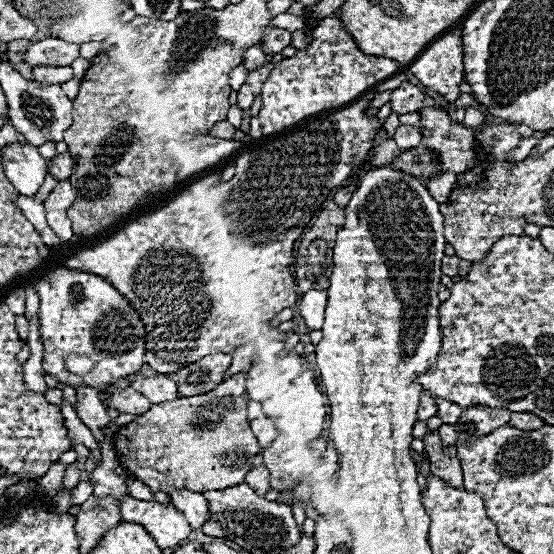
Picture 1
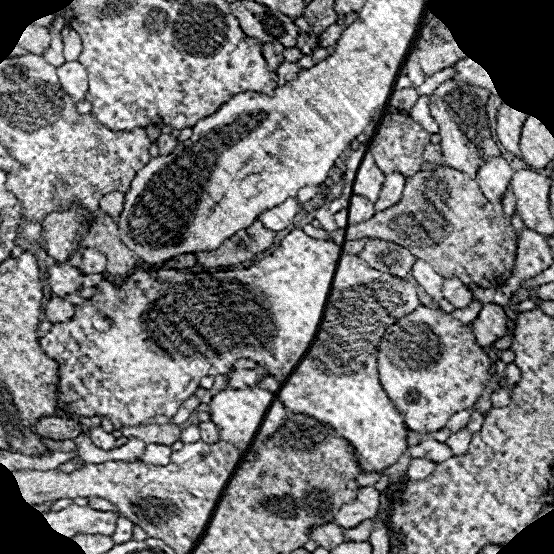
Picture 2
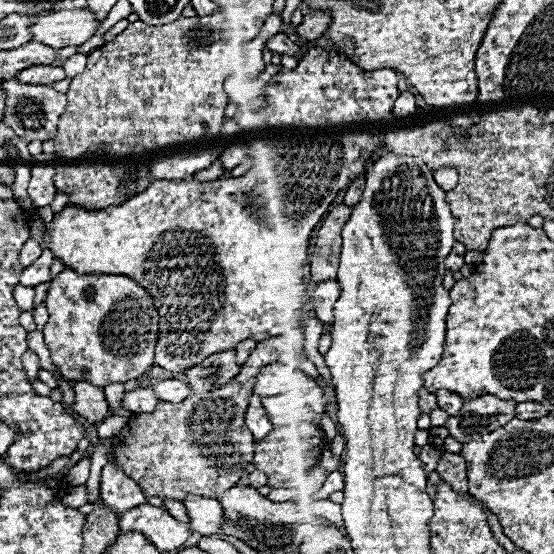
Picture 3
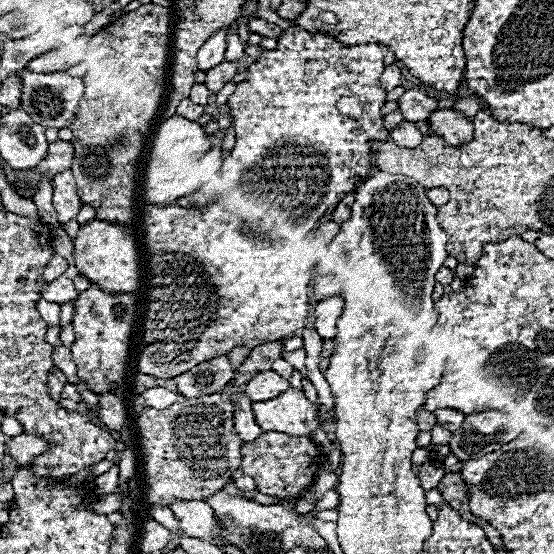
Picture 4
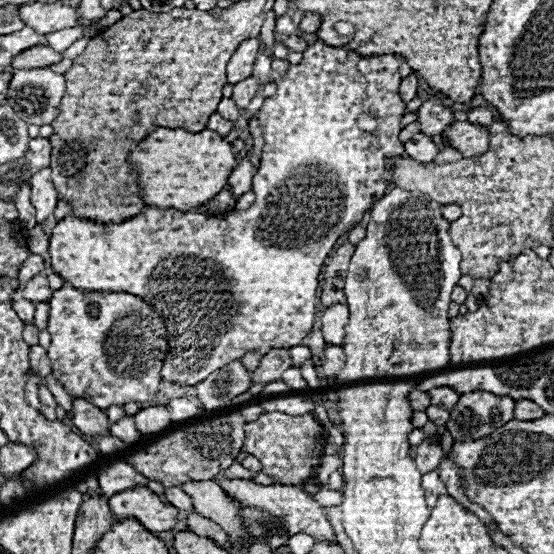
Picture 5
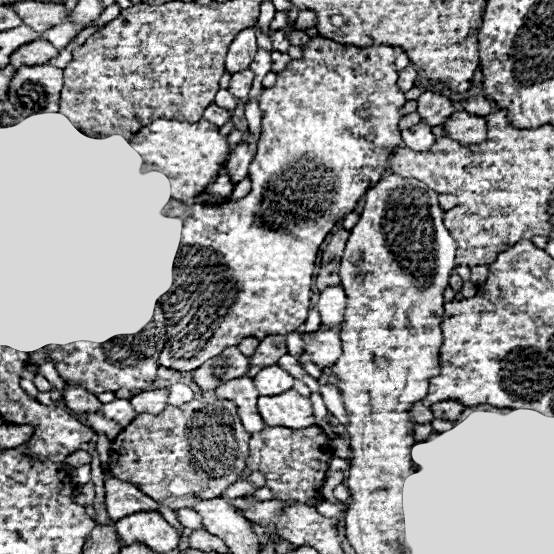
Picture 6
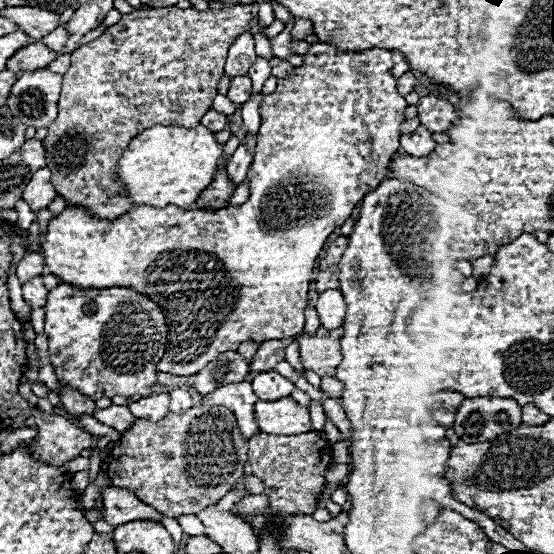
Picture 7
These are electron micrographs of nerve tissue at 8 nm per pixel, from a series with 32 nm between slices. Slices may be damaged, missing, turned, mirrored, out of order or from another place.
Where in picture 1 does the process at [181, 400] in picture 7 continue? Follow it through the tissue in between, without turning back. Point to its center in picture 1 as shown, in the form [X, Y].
[157, 390]

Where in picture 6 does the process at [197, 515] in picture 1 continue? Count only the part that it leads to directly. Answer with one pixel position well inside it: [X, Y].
[221, 520]

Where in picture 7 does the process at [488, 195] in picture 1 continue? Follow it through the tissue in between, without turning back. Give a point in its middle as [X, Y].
[508, 179]

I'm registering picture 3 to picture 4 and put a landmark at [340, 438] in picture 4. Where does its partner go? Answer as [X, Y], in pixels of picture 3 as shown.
[343, 419]

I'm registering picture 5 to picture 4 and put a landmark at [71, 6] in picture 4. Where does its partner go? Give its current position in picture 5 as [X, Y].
[68, 12]

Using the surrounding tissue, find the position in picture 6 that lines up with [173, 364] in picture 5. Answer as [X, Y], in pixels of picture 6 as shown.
[169, 353]

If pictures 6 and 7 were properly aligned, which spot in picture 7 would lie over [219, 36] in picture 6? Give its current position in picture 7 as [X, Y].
[217, 42]

